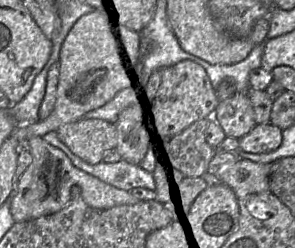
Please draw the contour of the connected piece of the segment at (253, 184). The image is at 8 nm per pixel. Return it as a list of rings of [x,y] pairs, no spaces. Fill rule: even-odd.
[[[242,158],[233,164],[223,164],[216,175],[240,200],[251,194],[270,191],[270,172],[271,163],[257,163]]]

